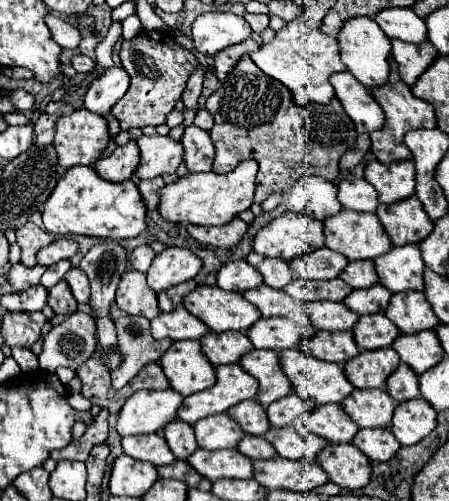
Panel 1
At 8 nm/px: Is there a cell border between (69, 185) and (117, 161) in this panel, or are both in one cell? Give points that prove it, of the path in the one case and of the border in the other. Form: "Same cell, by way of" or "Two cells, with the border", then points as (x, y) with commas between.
Two cells, with the border (92, 166), (94, 167), (94, 170), (96, 170), (96, 172), (102, 178), (104, 178), (104, 180), (118, 183), (130, 179)

